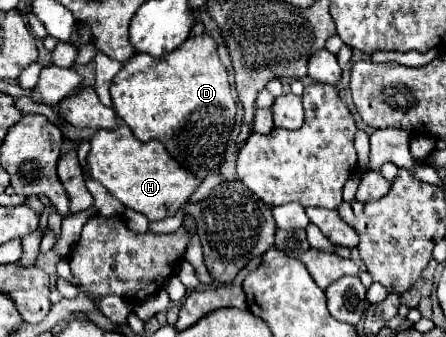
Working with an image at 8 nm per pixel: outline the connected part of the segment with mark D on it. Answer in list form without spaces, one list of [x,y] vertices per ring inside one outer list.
[[[202,34],[188,38],[180,48],[166,56],[160,56],[158,60],[146,54],[136,54],[134,58],[122,64],[122,70],[114,76],[110,86],[114,110],[132,128],[134,136],[142,142],[148,142],[152,138],[160,140],[166,150],[182,166],[186,166],[186,170],[200,178],[206,178],[206,174],[218,170],[236,116],[236,100],[230,92],[228,72],[220,62],[216,48],[216,40],[208,34]]]

